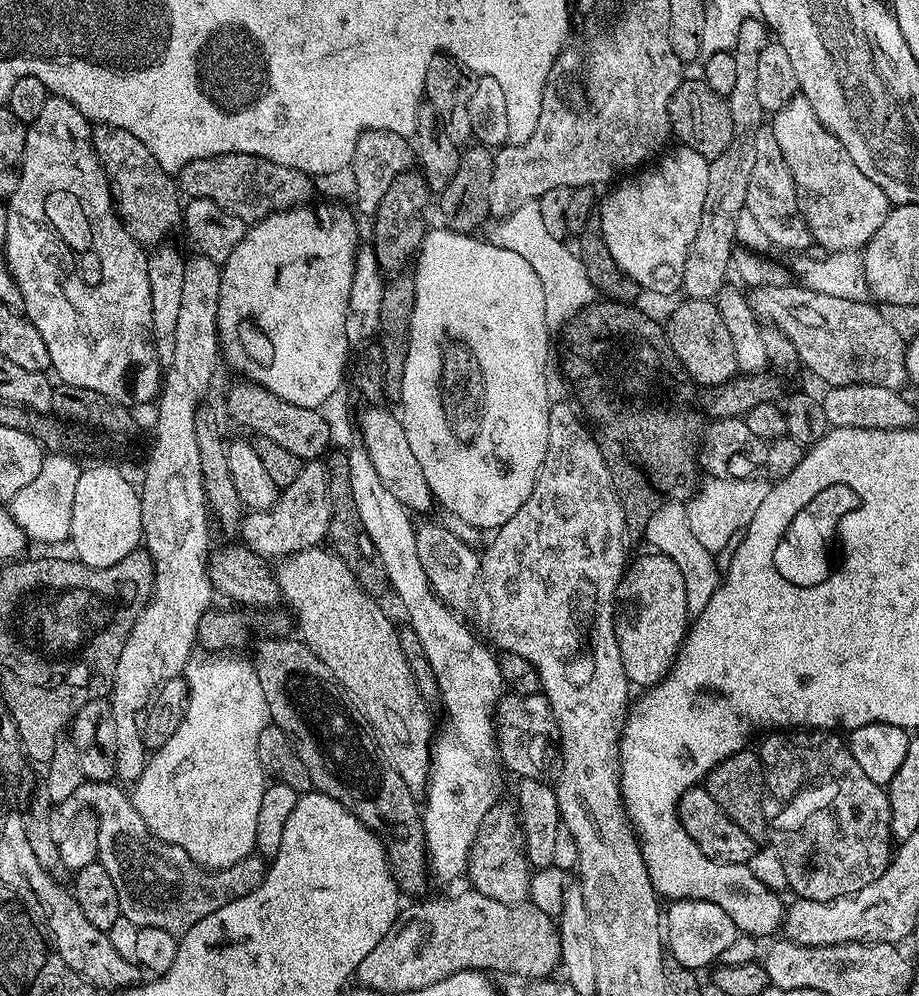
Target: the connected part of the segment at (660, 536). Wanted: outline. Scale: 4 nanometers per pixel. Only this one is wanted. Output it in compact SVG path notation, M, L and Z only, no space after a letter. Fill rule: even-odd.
M667 504L662 506L646 522L643 539L648 540L648 548L661 552L670 562L682 570L682 582L686 582L686 606L689 613L698 614L706 610L706 602L714 598L714 590L721 582L722 568L716 565L713 553L706 550L698 538L694 538L694 532L690 530L690 518L684 504Z

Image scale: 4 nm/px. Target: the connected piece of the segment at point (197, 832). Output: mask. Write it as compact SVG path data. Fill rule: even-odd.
M228 654L197 655L188 661L188 704L174 736L151 753L144 772L131 789L132 805L159 840L182 846L201 868L229 868L253 855L256 847L258 809L261 808L266 777L258 762L258 734L270 722L266 698L251 663L231 660Z

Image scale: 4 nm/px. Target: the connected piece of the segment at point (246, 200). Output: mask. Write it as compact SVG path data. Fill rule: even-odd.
M227 152L224 156L211 156L201 160L192 160L178 174L178 188L185 197L197 200L210 198L218 202L230 214L244 220L245 225L251 226L257 220L266 218L275 212L287 212L290 208L298 208L309 203L312 196L313 177L307 172L299 172L290 166L280 166L278 162L270 162L261 156L251 156L245 152Z

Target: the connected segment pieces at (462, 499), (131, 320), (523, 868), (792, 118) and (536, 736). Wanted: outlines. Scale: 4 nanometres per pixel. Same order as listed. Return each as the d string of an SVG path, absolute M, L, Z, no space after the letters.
M443 226L437 228L429 227L424 234L424 241L414 257L414 268L416 264L416 272L414 271L414 310L410 318L410 338L408 339L408 349L406 350L406 366L402 370L402 386L400 387L400 395L398 397L398 415L406 430L406 439L410 442L410 451L414 453L414 458L418 458L418 466L422 466L422 474L426 474L426 482L432 491L432 499L437 505L441 504L448 512L453 512L458 519L464 524L469 524L472 528L488 528L487 530L495 530L500 528L506 522L510 522L510 518L514 518L514 514L518 514L518 510L522 507L522 502L526 502L526 498L530 498L530 490L534 490L534 482L540 473L542 462L546 458L546 434L548 433L548 409L550 407L550 399L548 400L548 335L550 329L546 322L546 298L542 298L542 282L538 282L538 274L534 274L534 269L530 266L530 262L526 262L526 258L514 254L514 250L506 250L503 246L494 246L488 239L481 238L479 235L469 234L467 232L455 232Z
M49 95L38 118L27 125L26 146L22 158L20 181L14 194L7 201L8 217L6 218L6 238L2 241L2 251L6 254L8 269L16 279L18 290L24 299L23 315L42 334L42 342L46 342L46 350L50 354L51 371L56 372L55 379L61 384L70 386L86 386L90 390L98 390L115 404L133 406L132 404L151 405L157 399L162 387L162 365L156 347L152 341L152 307L150 306L150 274L148 273L148 256L126 227L125 221L118 215L114 207L112 192L108 189L108 179L98 162L96 152L92 148L92 128L88 117L81 114L78 106L74 106L66 98Z
M497 802L490 810L486 810L486 818L482 818L482 826L478 826L478 834L474 838L474 846L468 855L466 880L477 892L486 894L486 898L494 898L494 902L522 904L529 899L533 869L524 853L524 832L520 828L520 817L515 803Z
M797 94L782 110L771 113L770 127L782 158L786 158L786 166L790 166L798 211L808 223L813 241L829 253L863 249L888 217L887 194L854 166L854 158L846 154L846 146L822 126L805 96Z
M504 694L496 705L496 749L500 751L500 763L526 780L544 780L547 772L557 767L560 731L548 699L543 694L517 696Z

